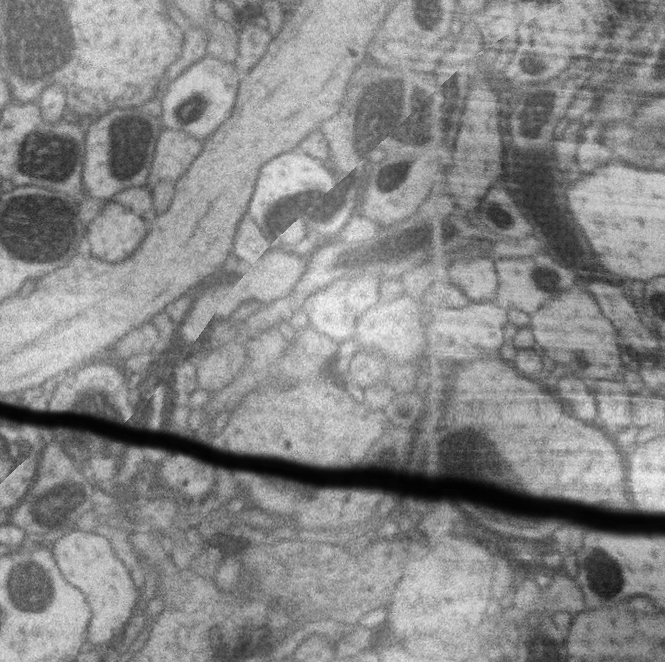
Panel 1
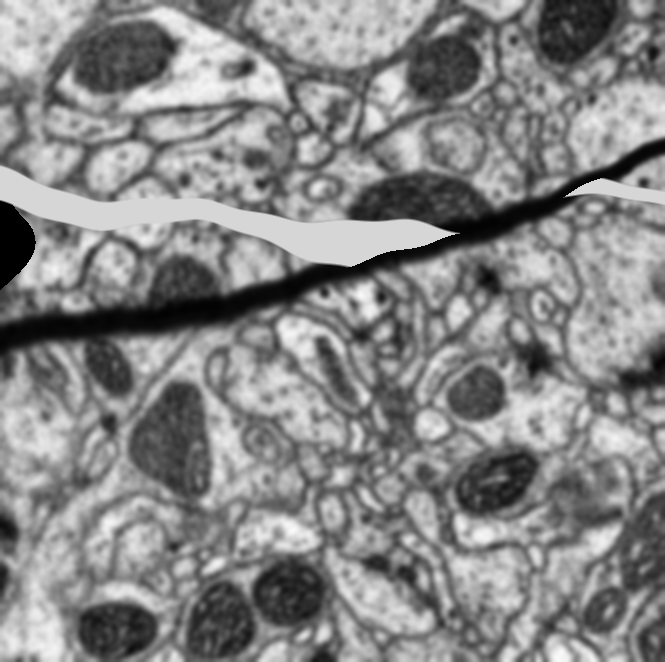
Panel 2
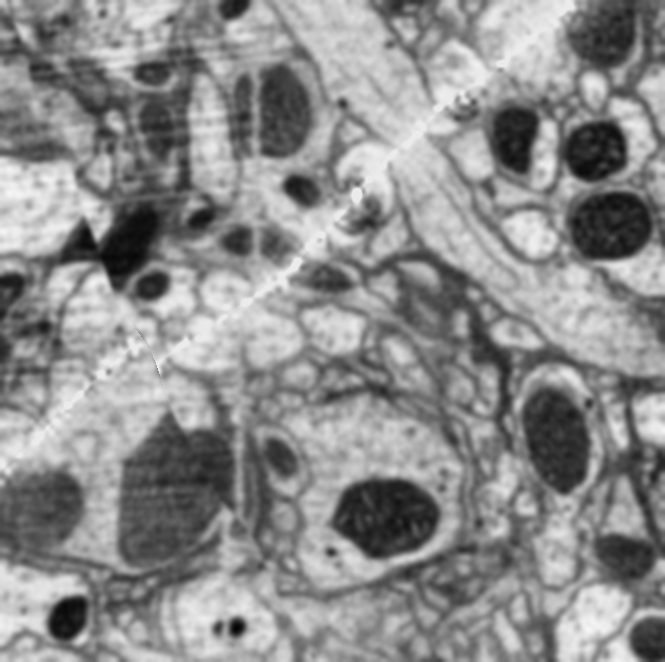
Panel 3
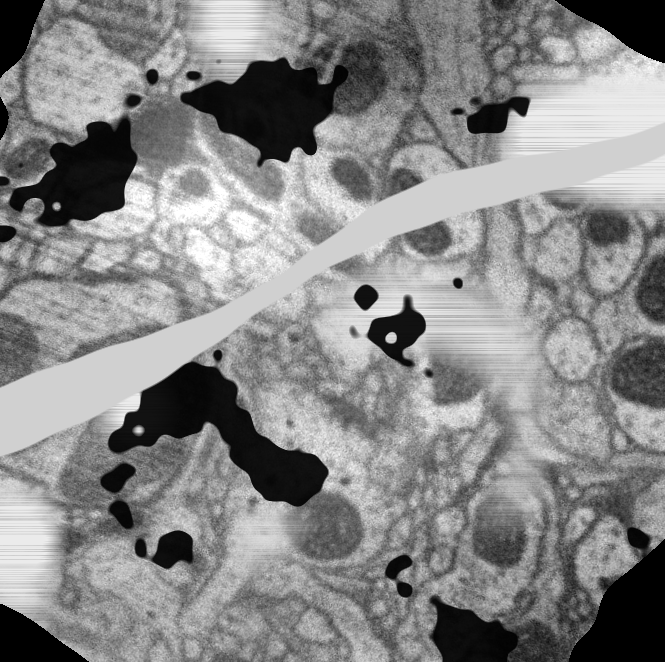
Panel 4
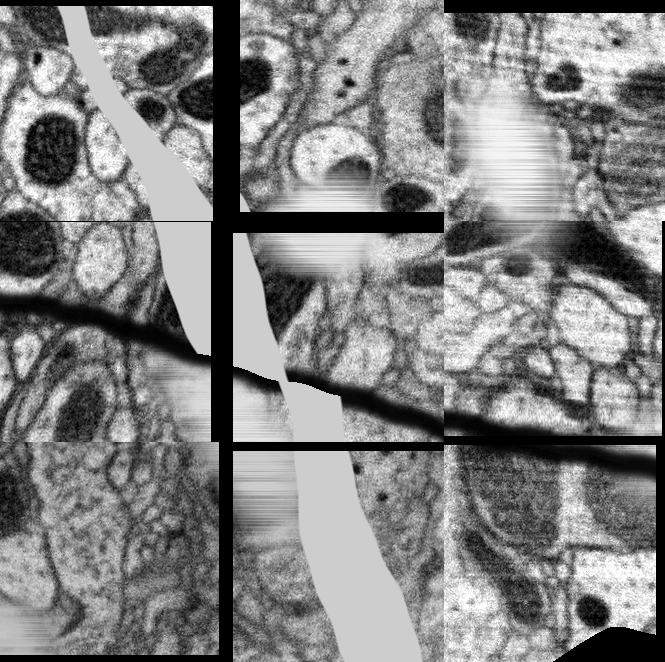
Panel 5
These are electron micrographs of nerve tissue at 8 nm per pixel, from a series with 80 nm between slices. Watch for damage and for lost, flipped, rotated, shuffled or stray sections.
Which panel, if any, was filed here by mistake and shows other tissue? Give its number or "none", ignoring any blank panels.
2

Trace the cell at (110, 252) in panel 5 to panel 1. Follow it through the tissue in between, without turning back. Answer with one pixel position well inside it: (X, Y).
(113, 235)

